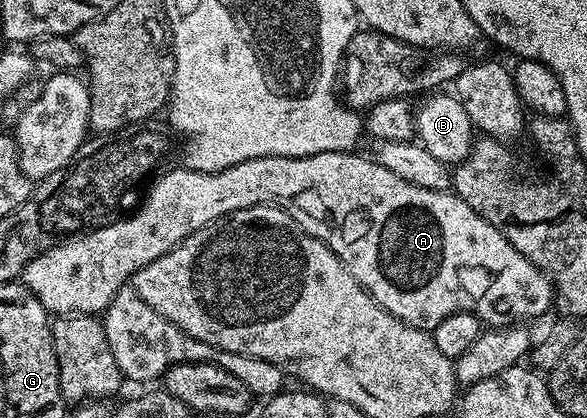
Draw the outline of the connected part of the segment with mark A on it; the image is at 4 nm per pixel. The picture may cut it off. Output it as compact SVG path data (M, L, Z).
M326 151L309 157L270 155L269 157L241 161L237 165L233 165L229 169L221 169L217 173L192 171L186 165L175 168L172 166L170 169L164 170L148 187L146 195L143 196L139 206L134 211L115 223L104 227L95 227L92 231L76 233L64 239L56 247L40 251L37 257L33 257L33 261L29 261L29 265L25 265L21 281L31 290L33 297L37 297L37 301L41 301L41 305L52 317L60 315L98 316L106 311L110 303L114 301L115 294L121 288L128 286L132 277L141 269L145 269L145 265L149 265L149 261L157 261L157 257L169 253L169 249L173 249L178 243L185 241L185 237L189 237L189 233L197 233L197 229L209 225L209 221L217 221L217 217L221 217L225 213L233 213L237 209L249 209L253 205L269 205L270 207L279 207L285 213L289 213L289 217L293 217L293 221L297 221L301 230L317 237L317 241L321 241L329 249L333 249L335 256L345 265L345 269L349 269L349 273L353 273L355 280L371 294L373 301L377 301L377 305L381 305L386 311L393 313L393 317L397 317L402 323L408 323L410 327L433 329L441 321L445 321L445 317L453 317L453 313L473 313L479 319L480 324L494 329L519 325L527 321L523 319L535 319L538 315L545 314L547 310L552 310L553 288L547 280L547 275L541 273L541 269L537 265L533 265L533 261L521 257L521 253L517 253L517 249L513 249L513 245L509 245L509 241L500 231L493 229L493 225L489 225L489 221L485 221L485 217L481 217L473 209L469 209L469 205L465 205L465 201L461 201L458 195L450 190L434 191L433 189L421 189L421 185L409 185L409 181L401 181L401 177L397 177L397 173L389 173L389 169L385 169L381 164L375 162L374 158L367 156L366 159L365 156L359 154L355 151Z

